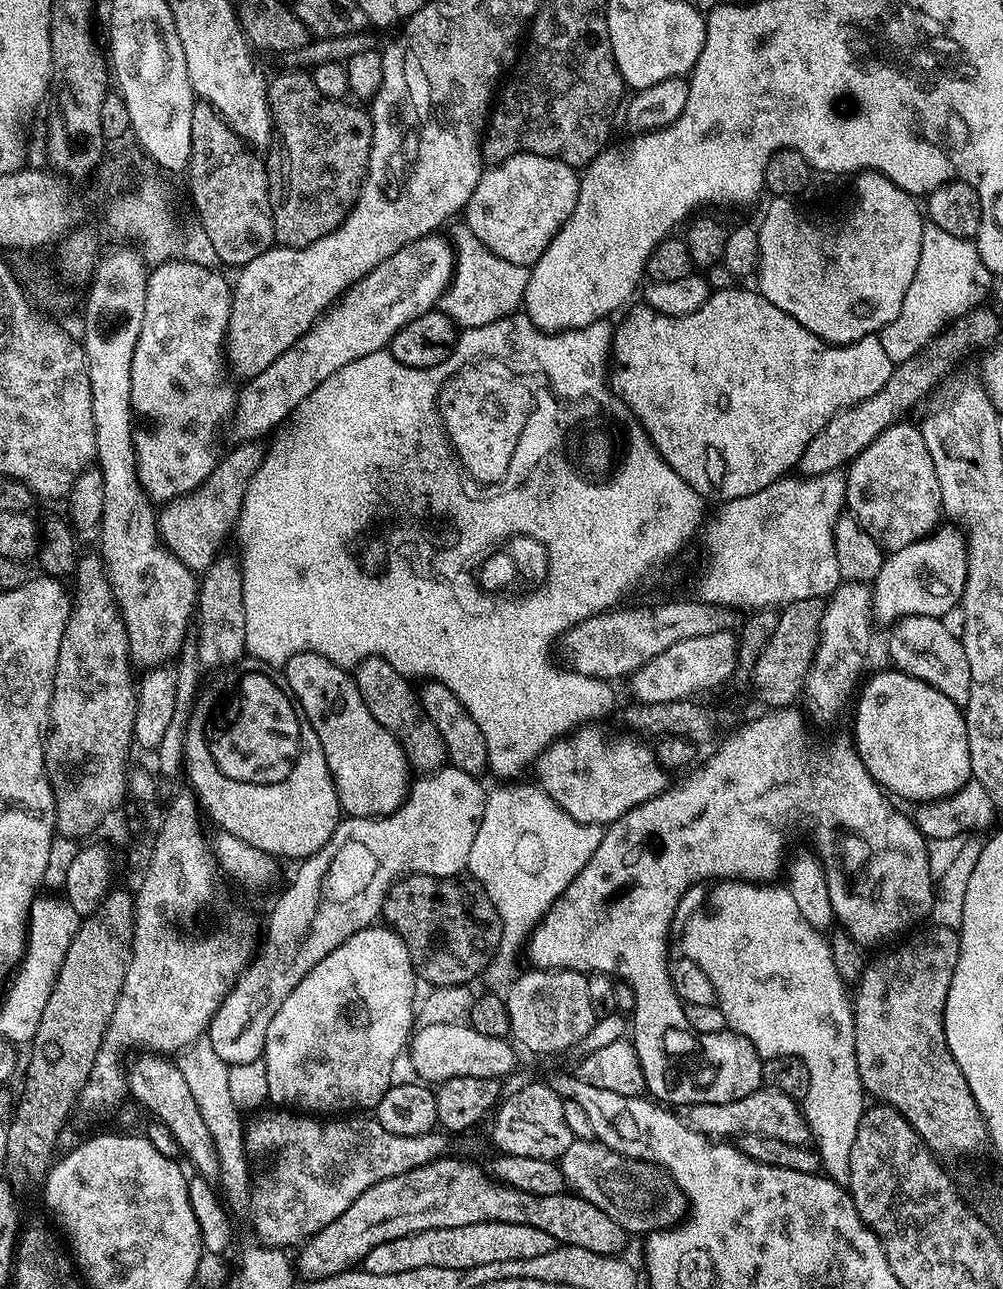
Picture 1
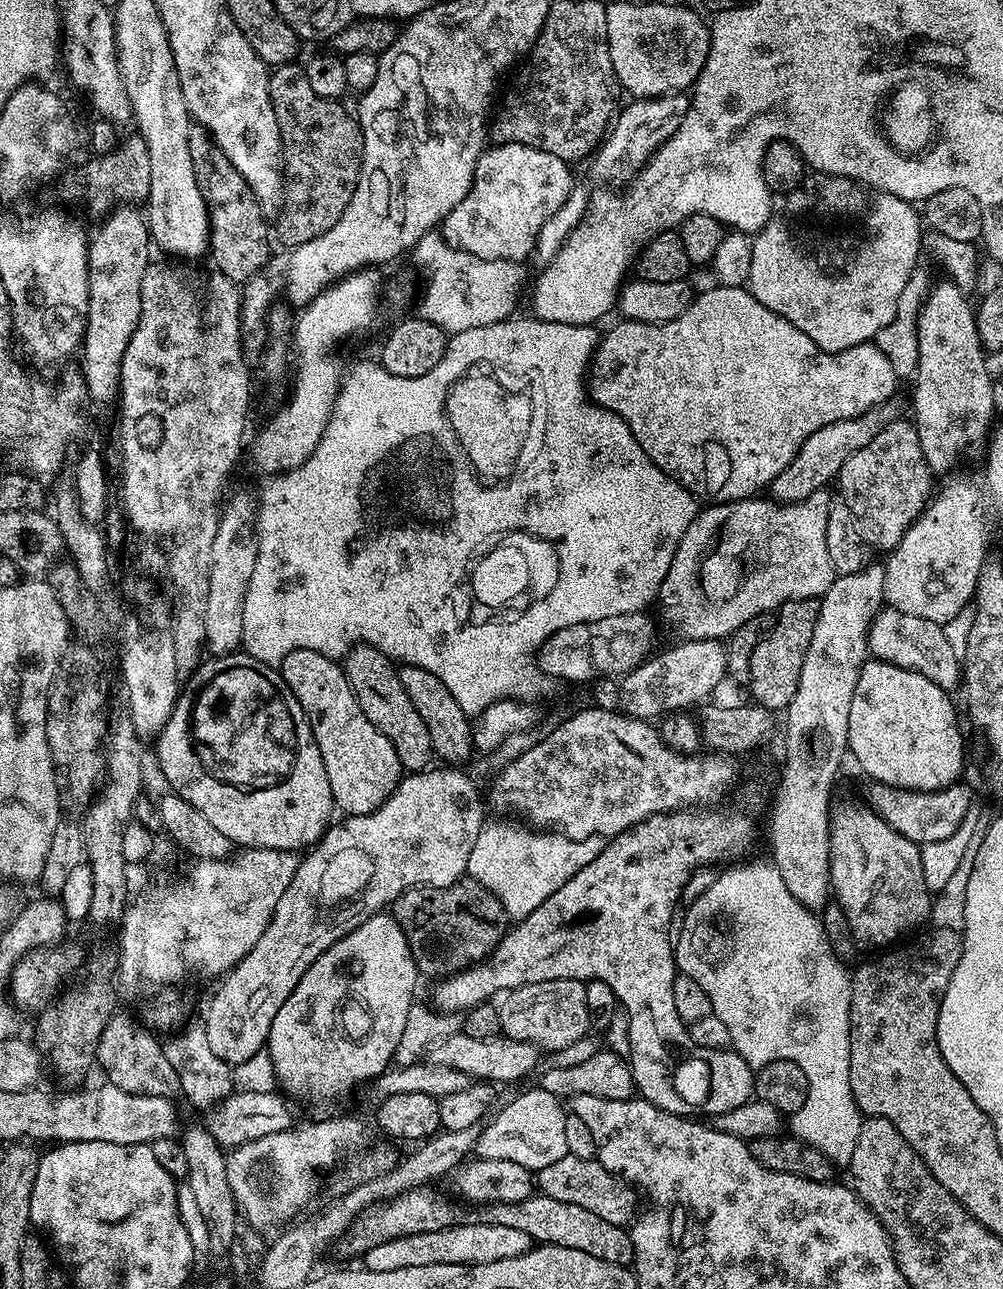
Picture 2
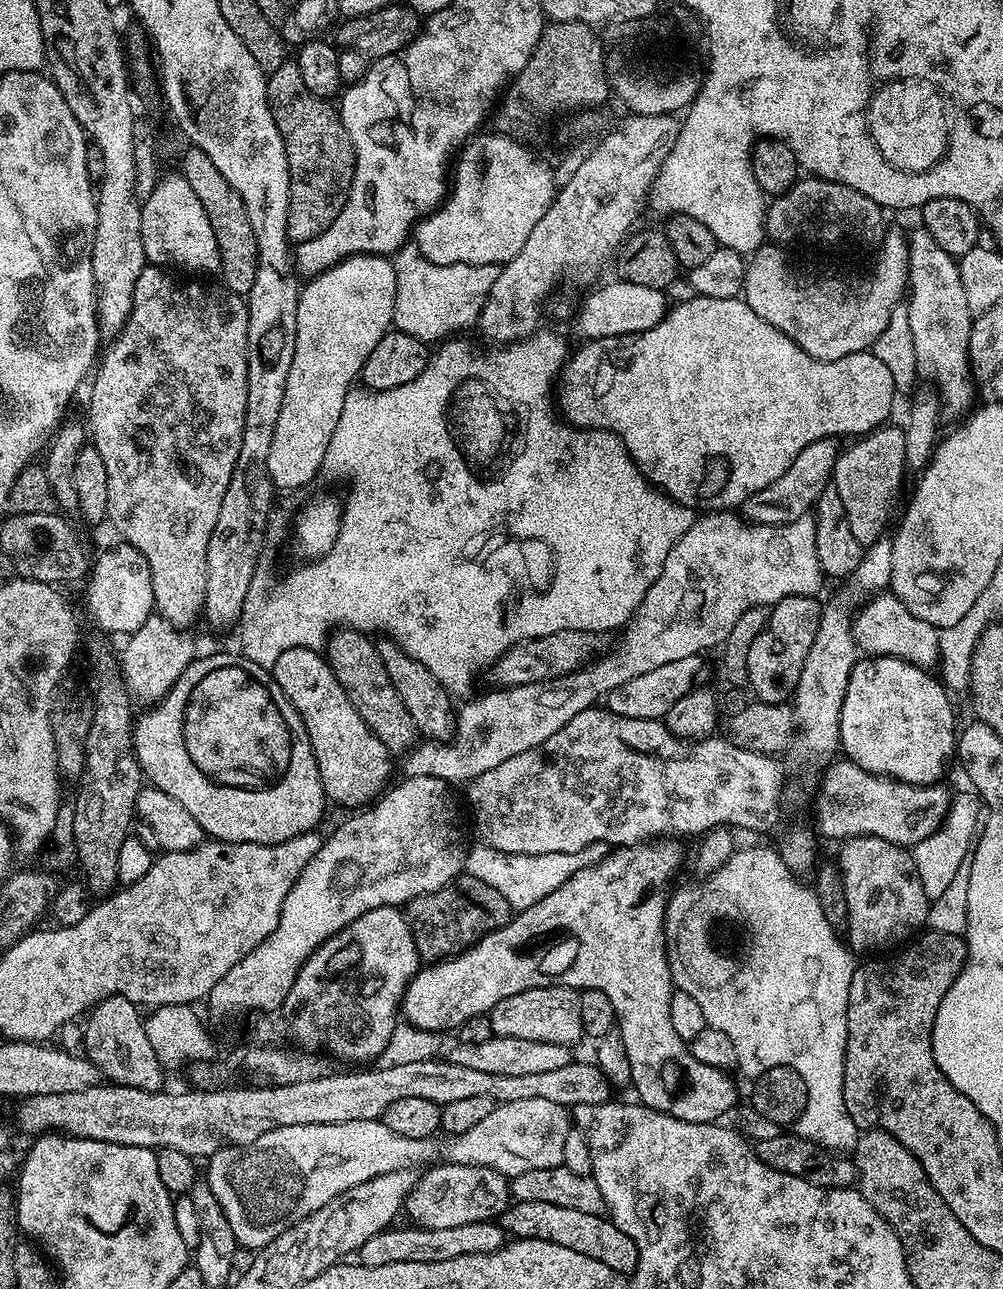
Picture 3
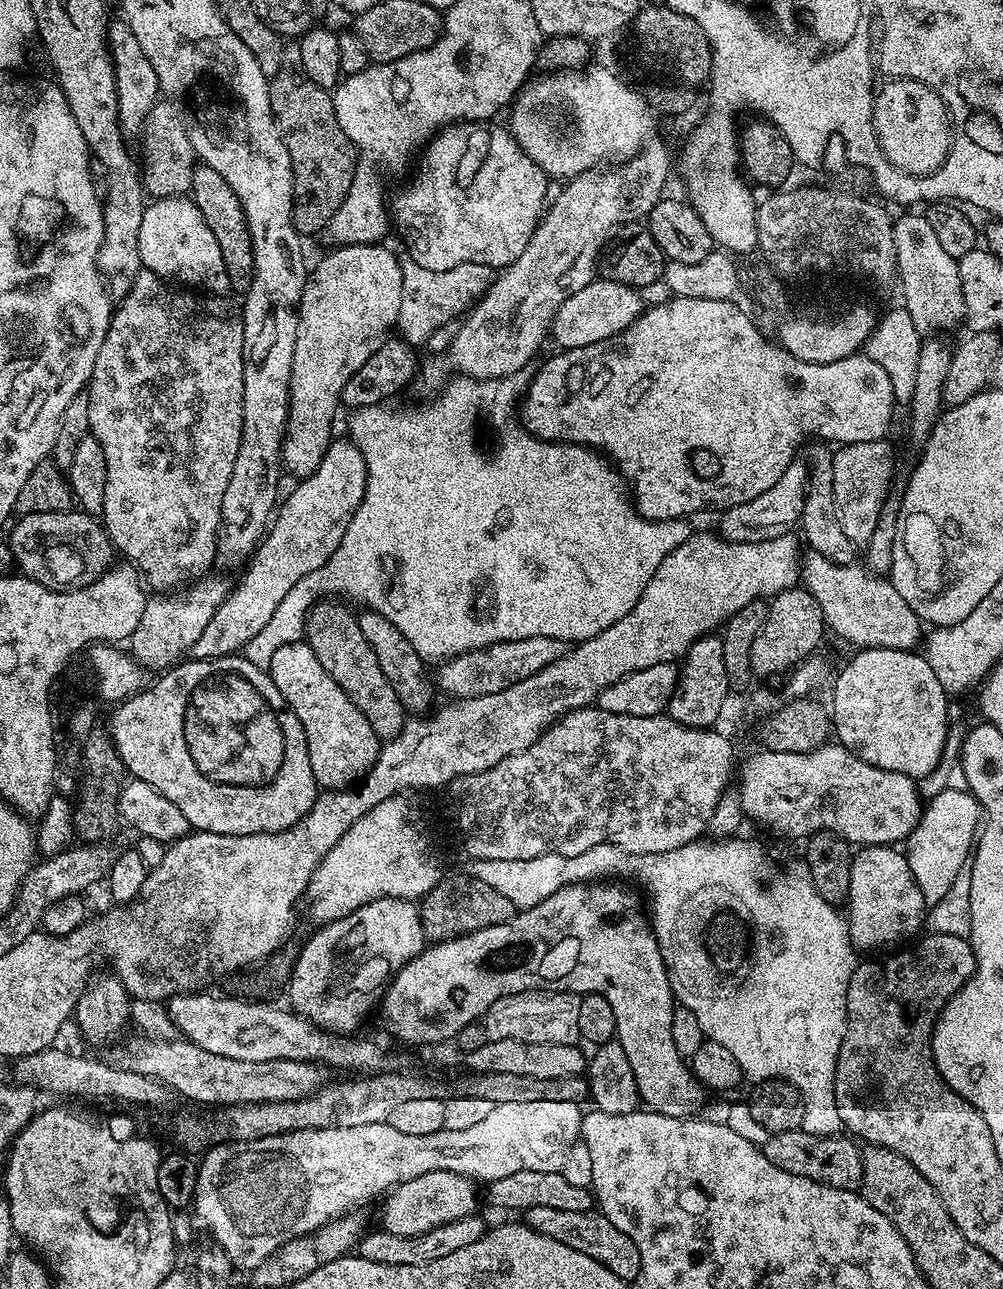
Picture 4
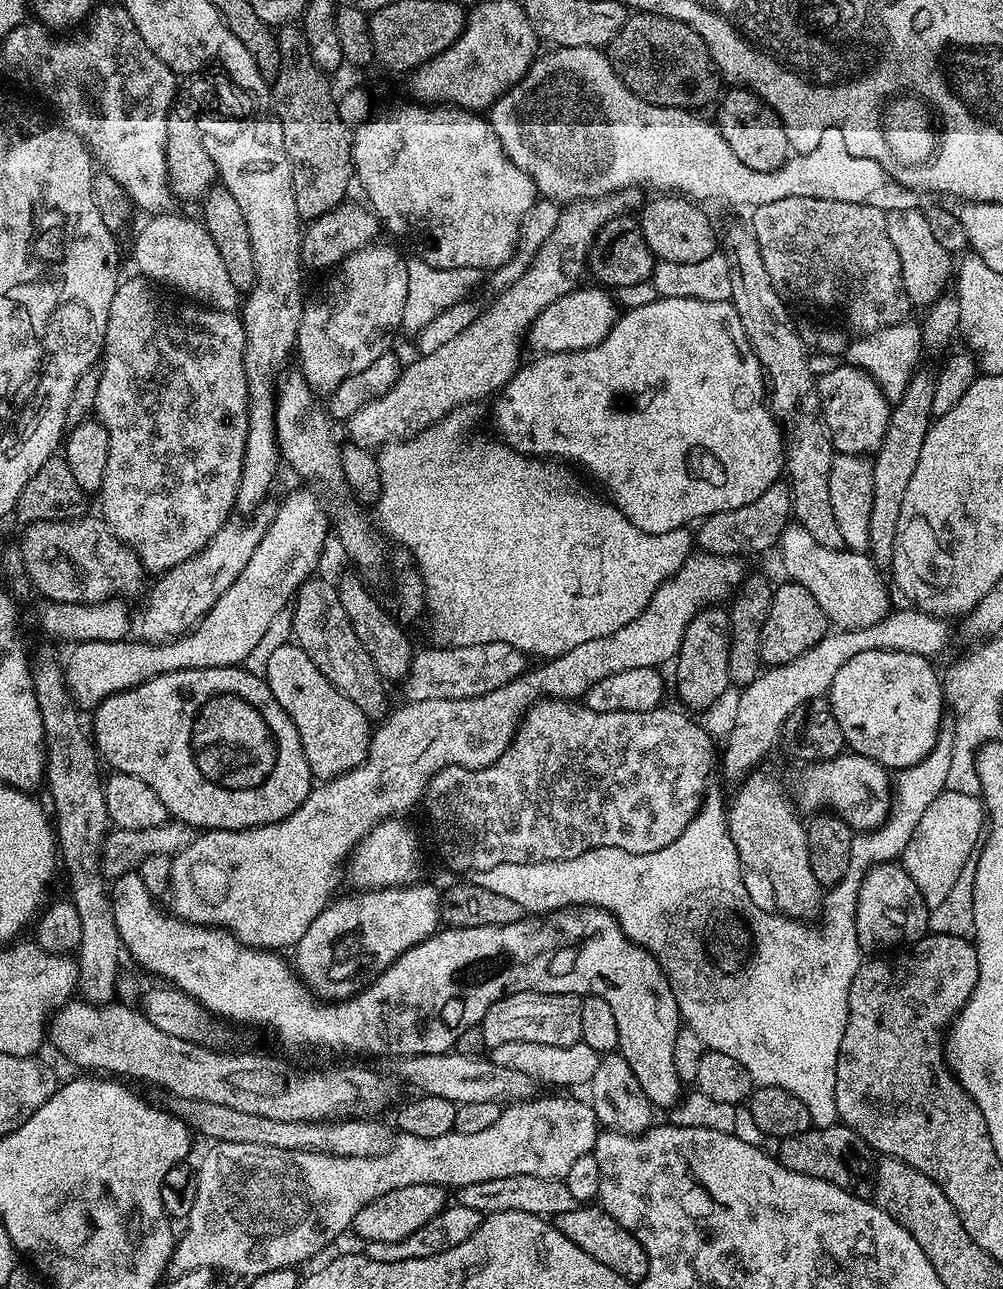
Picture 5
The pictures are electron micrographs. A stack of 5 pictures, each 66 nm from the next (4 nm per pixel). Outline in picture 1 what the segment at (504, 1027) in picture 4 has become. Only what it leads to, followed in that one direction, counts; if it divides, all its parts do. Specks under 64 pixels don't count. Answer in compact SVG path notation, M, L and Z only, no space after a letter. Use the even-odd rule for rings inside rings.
M570 970L527 971L521 971L506 988L511 1039L521 1049L529 1048L532 1052L567 1053L590 1033L598 1019L595 1010L590 1006L588 976L583 972Z

